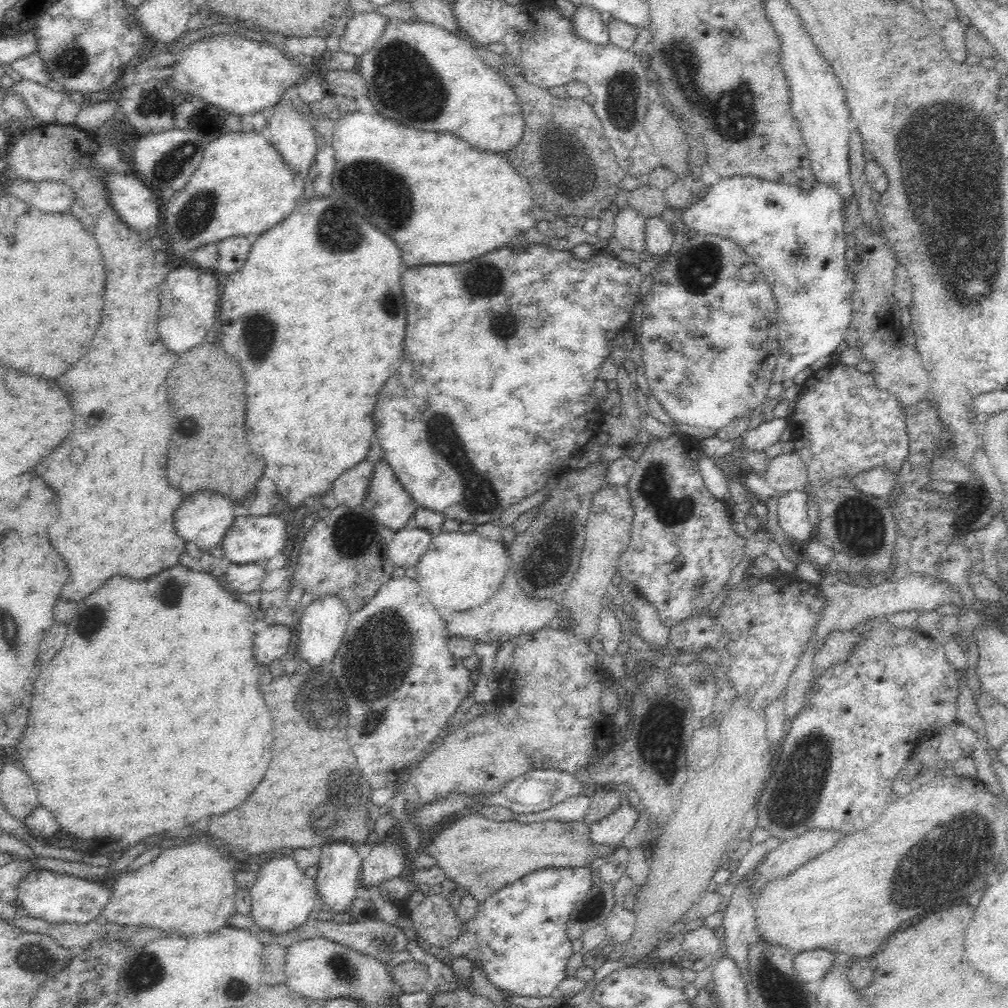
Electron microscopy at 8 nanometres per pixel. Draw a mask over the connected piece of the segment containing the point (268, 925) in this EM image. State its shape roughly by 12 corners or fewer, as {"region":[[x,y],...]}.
{"region":[[290,856],[260,862],[249,915],[284,934],[316,904],[315,880]]}

